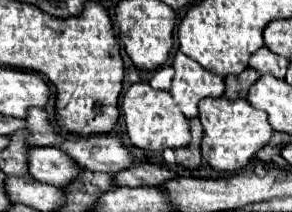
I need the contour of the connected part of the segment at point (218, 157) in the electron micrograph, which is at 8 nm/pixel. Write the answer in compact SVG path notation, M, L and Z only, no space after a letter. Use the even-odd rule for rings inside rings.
M227 98L201 100L199 120L203 124L201 154L207 160L207 164L219 172L233 172L245 168L257 154L257 150L267 146L273 136L273 128L267 120L267 114L247 104L247 100L235 100L235 102Z

